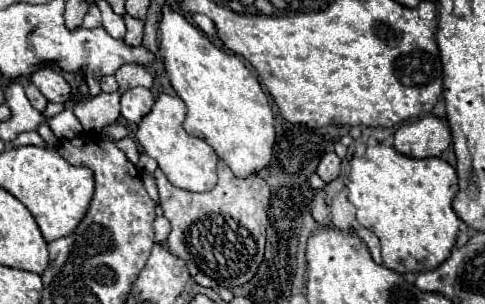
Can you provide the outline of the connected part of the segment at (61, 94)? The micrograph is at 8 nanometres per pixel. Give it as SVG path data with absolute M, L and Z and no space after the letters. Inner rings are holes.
M40 68L30 76L30 82L36 84L50 102L68 102L74 96L70 82L52 68Z

